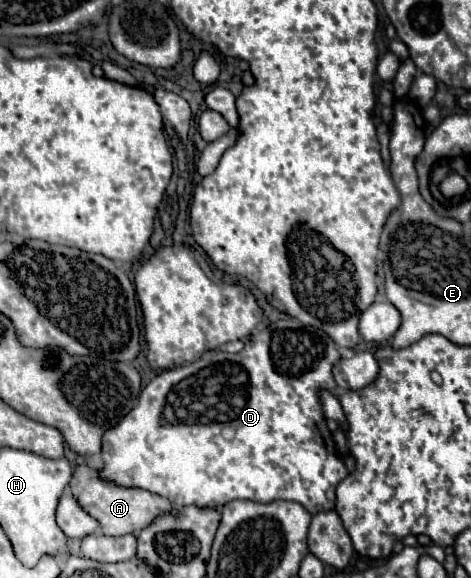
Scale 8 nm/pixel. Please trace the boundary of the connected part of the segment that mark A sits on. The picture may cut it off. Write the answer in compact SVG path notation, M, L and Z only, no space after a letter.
M80 464L74 468L72 480L70 480L70 492L76 498L76 502L82 506L82 510L88 512L100 524L104 536L132 534L132 532L148 526L148 522L152 522L152 518L160 516L162 512L176 512L174 506L166 498L160 498L160 496L140 490L140 488L118 486L116 482L100 478L100 470L90 468L86 464Z

